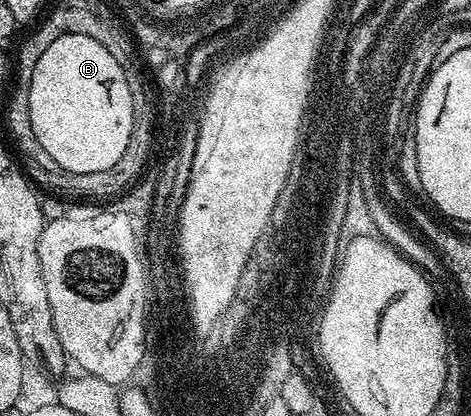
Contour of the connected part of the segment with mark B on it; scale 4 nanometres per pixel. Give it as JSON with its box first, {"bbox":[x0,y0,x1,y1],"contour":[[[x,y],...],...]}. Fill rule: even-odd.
{"bbox":[29,35,133,173],"contour":[[[63,35],[39,55],[29,88],[29,114],[35,139],[55,159],[58,170],[68,173],[94,173],[107,171],[111,163],[119,163],[119,155],[127,151],[133,130],[133,100],[123,67],[95,39],[87,35]]]}

